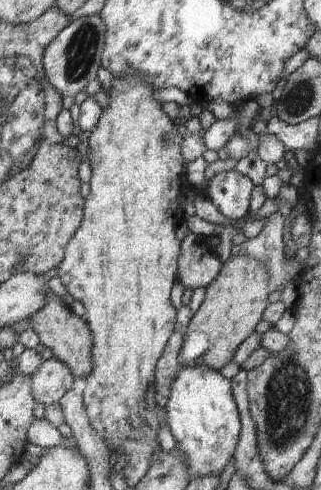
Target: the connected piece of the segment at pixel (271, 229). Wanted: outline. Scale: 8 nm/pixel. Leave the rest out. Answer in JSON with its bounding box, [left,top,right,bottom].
[241,212,305,287]

